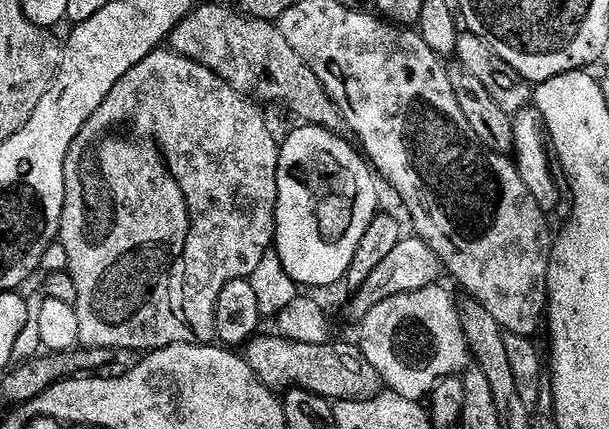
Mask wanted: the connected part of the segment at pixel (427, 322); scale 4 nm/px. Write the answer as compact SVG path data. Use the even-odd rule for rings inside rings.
M437 284L422 288L418 292L390 296L386 300L382 300L382 304L372 308L359 323L360 339L358 339L358 345L360 351L380 373L381 383L391 393L402 396L411 402L427 399L431 395L432 389L443 378L463 375L470 365L468 341L460 323L460 306L452 299L451 292L443 290L442 287L443 285Z

